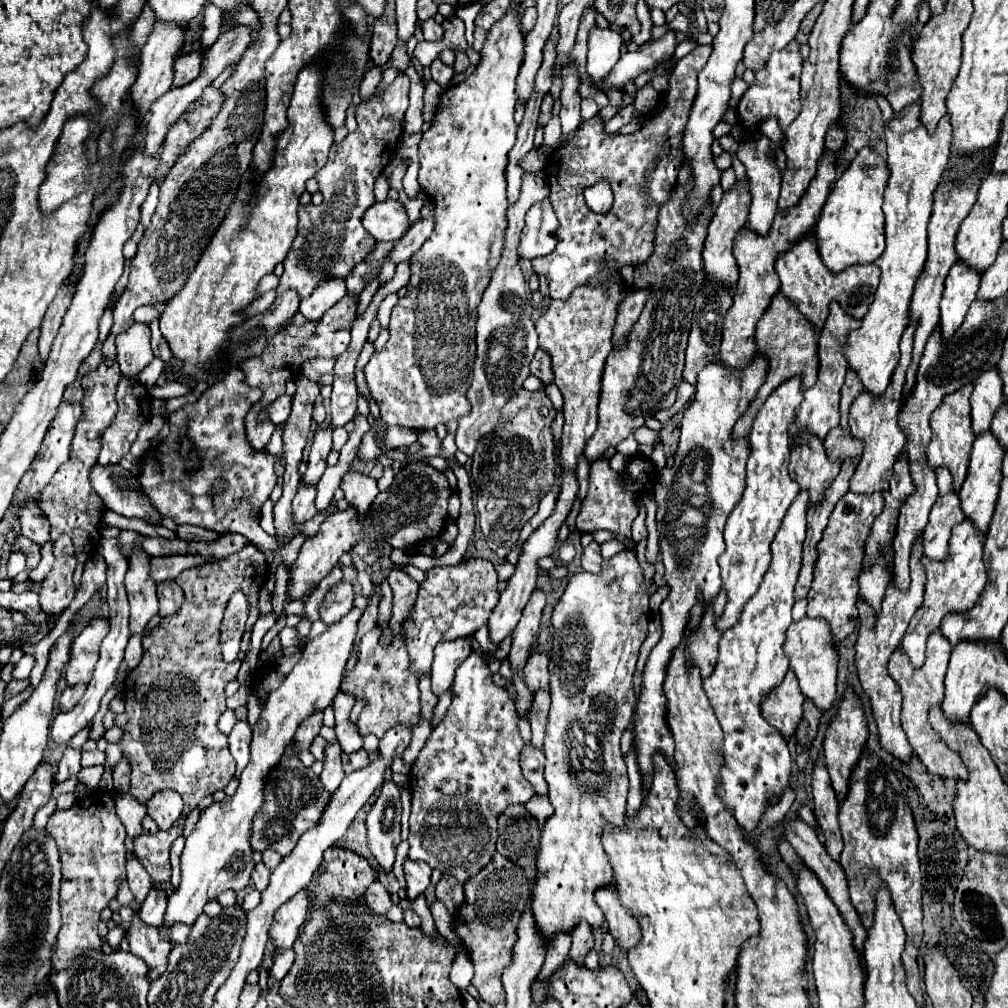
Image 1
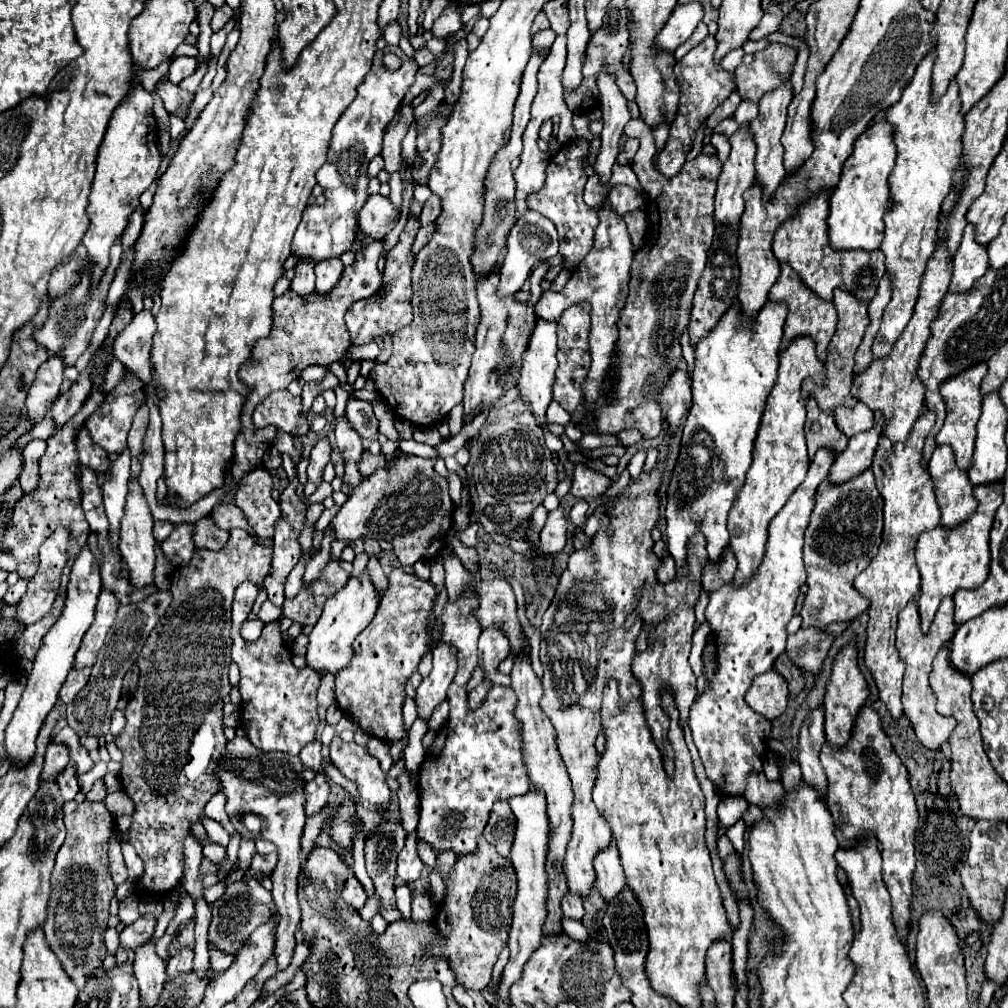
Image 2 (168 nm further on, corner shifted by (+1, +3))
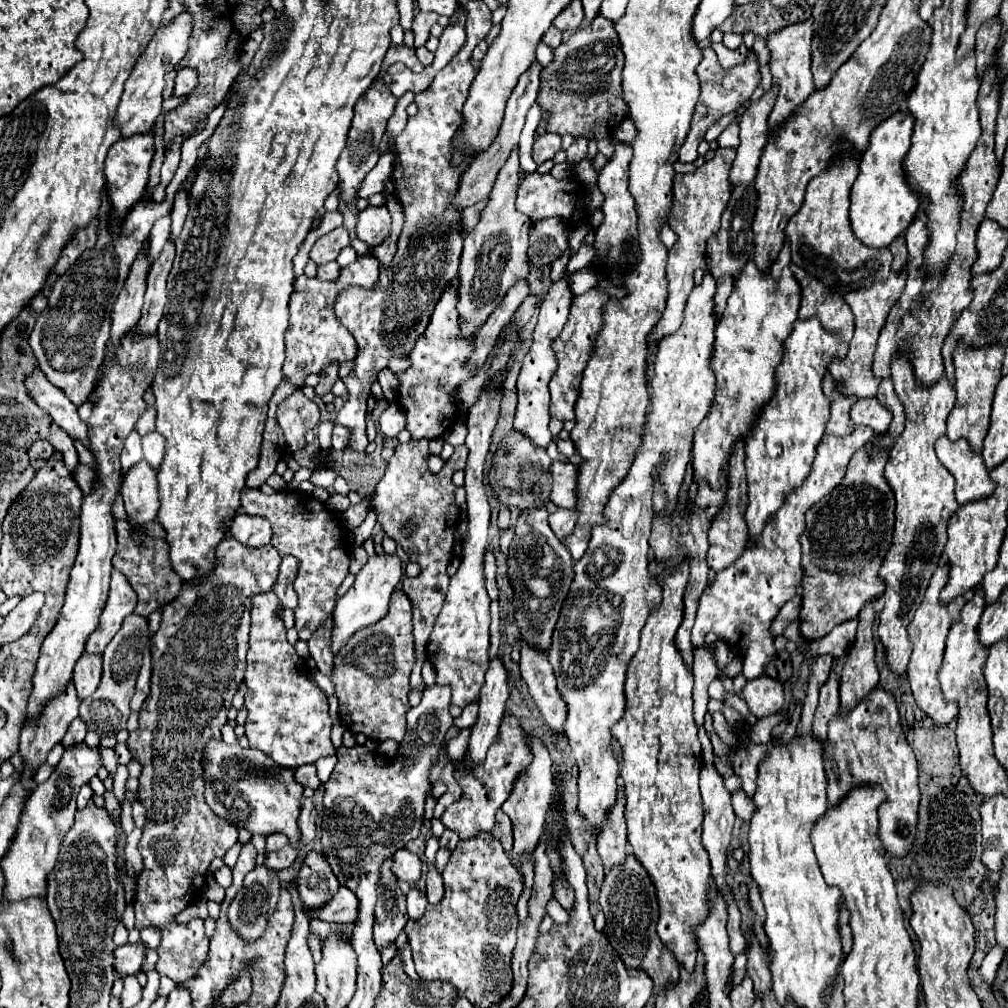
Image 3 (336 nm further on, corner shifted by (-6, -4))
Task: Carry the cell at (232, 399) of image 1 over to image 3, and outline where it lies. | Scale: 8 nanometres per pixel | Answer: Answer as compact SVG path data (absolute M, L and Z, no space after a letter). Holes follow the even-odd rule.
M237 515L229 527L229 533L243 545L251 545L251 547L267 545L273 537L269 521L263 517L251 517L251 515Z

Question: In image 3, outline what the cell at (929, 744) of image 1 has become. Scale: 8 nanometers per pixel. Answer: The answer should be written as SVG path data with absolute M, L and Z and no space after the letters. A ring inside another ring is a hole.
M941 561L937 571L933 573L933 577L929 581L929 587L925 591L921 607L917 609L913 621L909 623L909 641L913 645L913 653L911 653L911 661L907 665L907 675L909 675L911 691L913 691L913 697L915 697L917 705L919 705L919 709L923 709L937 725L949 725L957 717L957 703L949 703L949 701L943 699L937 673L939 673L939 667L941 667L941 659L943 659L945 639L947 639L949 627L951 627L953 621L959 619L959 611L963 609L963 605L975 595L971 591L971 593L963 595L965 599L963 597L955 597L955 601L941 603L939 601L939 593L947 585L947 575L949 575L949 565L945 561Z

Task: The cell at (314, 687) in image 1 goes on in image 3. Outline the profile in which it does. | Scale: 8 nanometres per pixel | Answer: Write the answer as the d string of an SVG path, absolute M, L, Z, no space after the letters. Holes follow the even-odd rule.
M383 553L383 555L369 557L369 561L363 565L359 575L355 577L355 583L351 585L347 595L343 595L335 605L335 611L333 611L335 633L333 633L333 643L331 643L333 653L337 653L343 645L347 645L347 641L351 639L351 635L355 631L365 629L367 625L373 625L375 621L385 617L389 597L391 597L395 585L401 581L401 575L403 575L403 567L401 567L401 559L397 555Z

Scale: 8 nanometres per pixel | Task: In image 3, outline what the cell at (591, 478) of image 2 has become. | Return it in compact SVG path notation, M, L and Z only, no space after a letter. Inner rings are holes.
M561 461L551 463L551 477L553 477L553 489L551 489L551 501L557 507L573 509L577 497L575 497L575 481L577 481L577 467Z

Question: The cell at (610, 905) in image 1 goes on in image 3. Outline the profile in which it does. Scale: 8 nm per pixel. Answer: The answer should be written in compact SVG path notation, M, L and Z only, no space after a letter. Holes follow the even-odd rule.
M623 787L617 789L617 801L607 811L607 825L597 835L597 851L603 859L605 869L613 865L623 865L623 857L627 855L627 827L625 827L625 793Z

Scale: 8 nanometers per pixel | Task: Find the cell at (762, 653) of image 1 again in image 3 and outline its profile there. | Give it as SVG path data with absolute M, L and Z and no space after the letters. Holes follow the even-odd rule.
M857 425L851 435L837 437L825 435L817 445L817 455L811 465L811 473L795 491L785 497L785 503L775 515L771 515L759 537L747 539L743 555L729 567L715 573L715 579L709 581L707 589L699 599L697 619L691 633L691 643L695 648L705 645L708 632L717 633L729 645L735 645L743 661L743 675L753 679L763 675L763 667L773 659L773 635L769 631L771 621L779 609L795 595L795 587L801 585L803 567L801 567L801 545L799 537L805 525L807 509L835 489L841 483L847 463L857 449L861 449L873 437L873 429Z

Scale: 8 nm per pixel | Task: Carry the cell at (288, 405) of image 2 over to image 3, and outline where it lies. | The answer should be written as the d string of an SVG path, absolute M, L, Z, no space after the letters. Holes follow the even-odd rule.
M303 391L289 395L277 409L277 421L285 433L289 451L305 447L305 433L319 423L319 407L315 401L307 399Z

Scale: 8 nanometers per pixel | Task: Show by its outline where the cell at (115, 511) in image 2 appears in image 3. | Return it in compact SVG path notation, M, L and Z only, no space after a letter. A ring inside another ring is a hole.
M133 429L125 441L125 447L123 447L123 453L121 453L121 467L123 467L123 473L135 465L137 461L143 459L143 451L141 451L141 435Z

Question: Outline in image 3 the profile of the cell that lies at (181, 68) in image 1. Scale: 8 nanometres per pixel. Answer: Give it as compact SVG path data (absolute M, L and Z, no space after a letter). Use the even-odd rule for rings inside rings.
M179 69L177 77L175 77L173 97L183 97L183 95L191 93L191 89L195 89L195 85L197 85L195 69Z

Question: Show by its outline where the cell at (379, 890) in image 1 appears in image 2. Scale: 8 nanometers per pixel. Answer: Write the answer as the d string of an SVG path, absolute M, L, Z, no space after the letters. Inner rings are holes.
M350 878L350 880L344 884L344 900L346 900L352 908L356 908L356 910L360 910L360 908L366 904L368 896L366 896L366 892L364 892L364 886L358 882L358 878Z

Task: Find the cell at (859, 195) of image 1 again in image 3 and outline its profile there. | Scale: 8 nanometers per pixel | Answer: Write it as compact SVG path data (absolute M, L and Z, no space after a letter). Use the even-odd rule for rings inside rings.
M897 111L873 129L869 147L861 155L859 175L851 189L851 229L863 245L889 247L917 215L921 199L915 191L911 191L903 171L903 159L911 145L911 133L913 115L909 111Z

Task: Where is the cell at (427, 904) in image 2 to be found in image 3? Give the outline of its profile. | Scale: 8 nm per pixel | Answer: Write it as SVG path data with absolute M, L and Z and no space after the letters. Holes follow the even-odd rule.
M413 887L407 893L407 913L411 919L419 919L427 909L427 897L423 891L419 891L417 887Z

